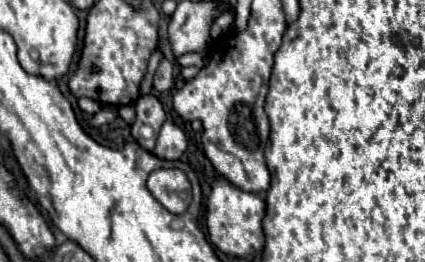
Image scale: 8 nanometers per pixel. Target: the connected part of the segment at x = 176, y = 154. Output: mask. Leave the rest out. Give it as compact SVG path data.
M163 123L159 135L157 135L157 147L155 147L155 155L159 159L179 159L183 155L183 151L187 149L187 138L185 133L173 125L173 123Z

